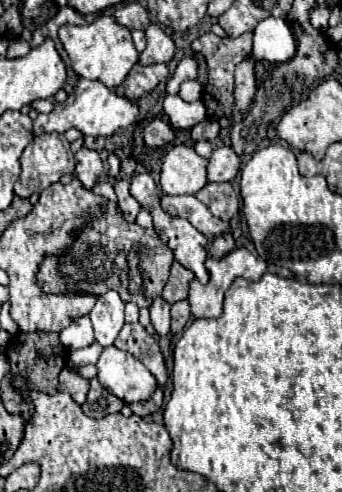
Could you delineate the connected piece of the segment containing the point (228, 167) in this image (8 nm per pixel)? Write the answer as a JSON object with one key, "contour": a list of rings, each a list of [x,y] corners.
{"contour":[[[219,147],[211,153],[209,157],[209,165],[207,165],[207,181],[231,181],[237,173],[239,173],[241,161],[235,155],[235,151],[231,147]]]}

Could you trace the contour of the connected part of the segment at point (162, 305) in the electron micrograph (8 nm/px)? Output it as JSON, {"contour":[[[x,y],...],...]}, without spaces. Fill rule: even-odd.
{"contour":[[[161,297],[153,301],[153,305],[149,307],[151,311],[151,323],[155,327],[155,333],[165,337],[169,333],[169,323],[171,323],[171,315],[169,315],[171,305],[167,301],[163,301]]]}

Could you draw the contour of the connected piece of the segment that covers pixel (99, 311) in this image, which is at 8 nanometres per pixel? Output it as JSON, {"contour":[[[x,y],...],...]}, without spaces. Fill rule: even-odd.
{"contour":[[[113,289],[107,291],[103,297],[97,299],[93,311],[89,313],[93,327],[95,327],[95,339],[107,347],[113,345],[115,337],[119,335],[121,327],[123,327],[123,299],[119,297],[119,293],[115,293]]]}

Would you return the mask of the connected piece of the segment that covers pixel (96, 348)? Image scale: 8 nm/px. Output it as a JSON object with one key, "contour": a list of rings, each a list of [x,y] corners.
{"contour":[[[91,343],[89,347],[85,349],[77,349],[69,355],[69,361],[75,363],[75,365],[87,365],[87,363],[97,363],[99,355],[101,355],[103,347],[99,343]]]}

